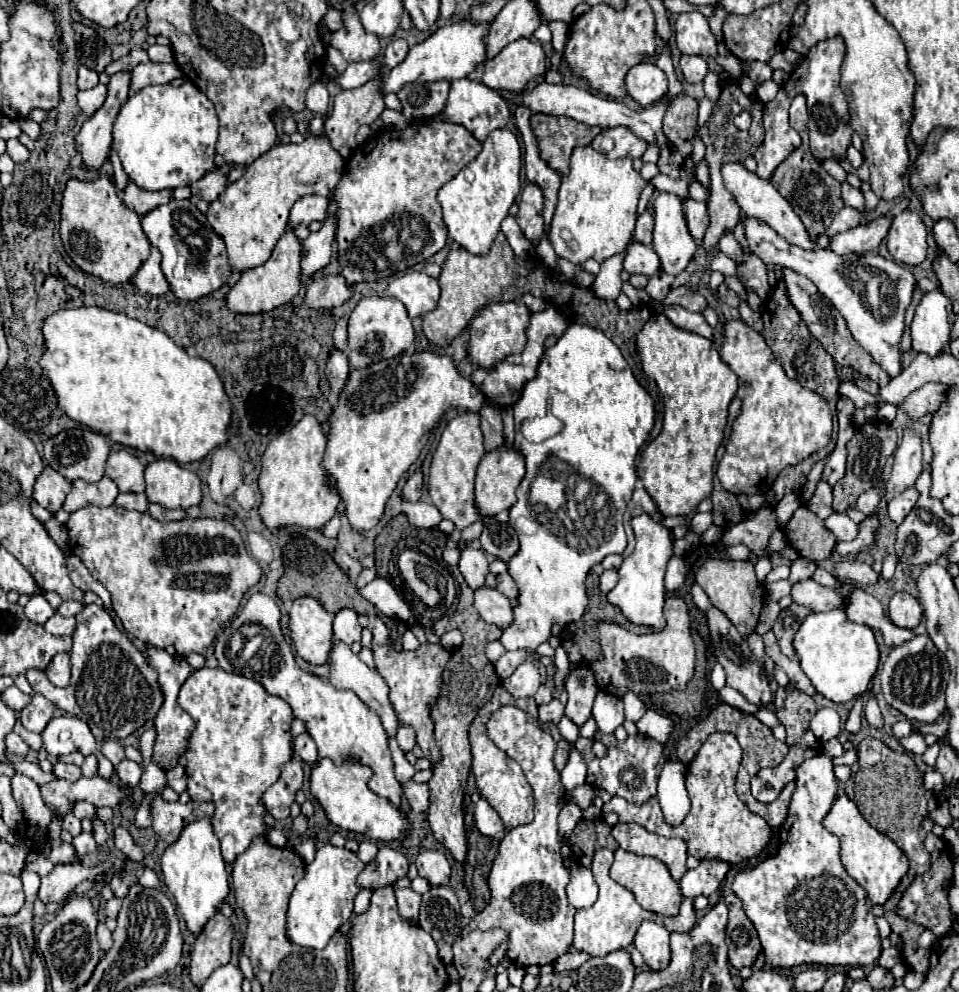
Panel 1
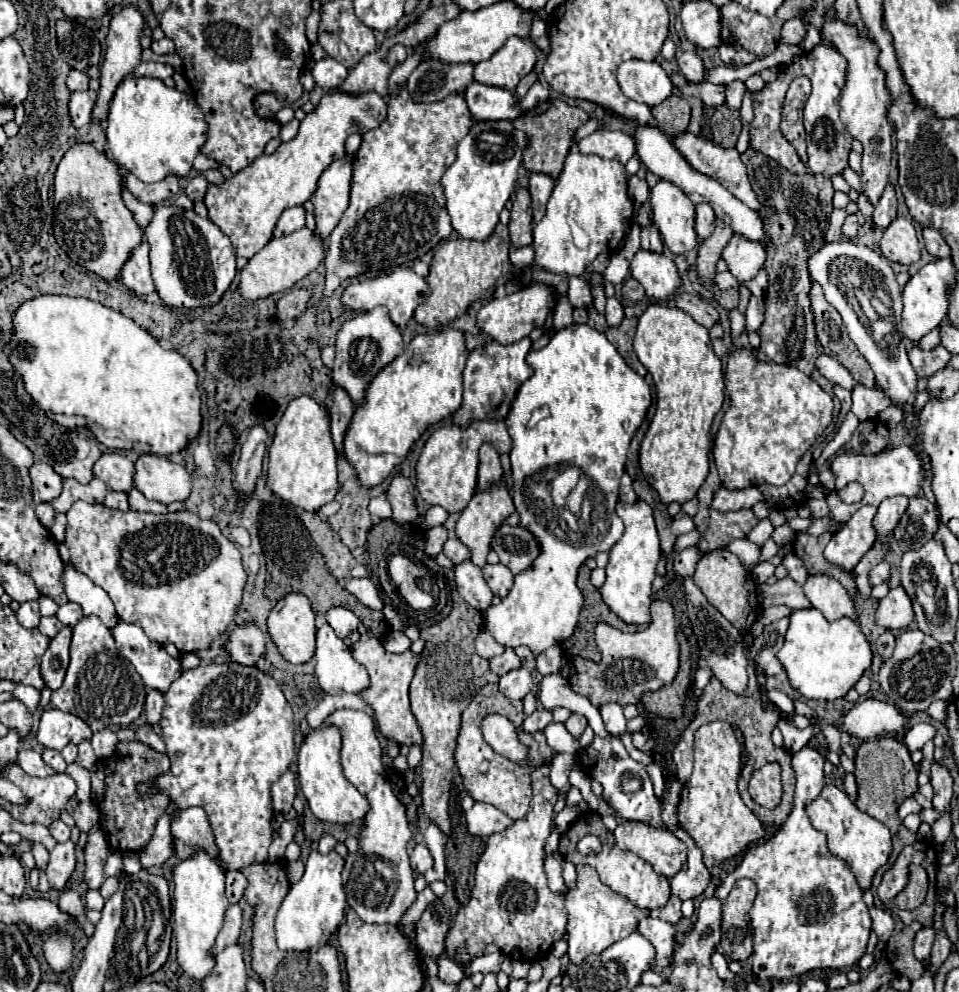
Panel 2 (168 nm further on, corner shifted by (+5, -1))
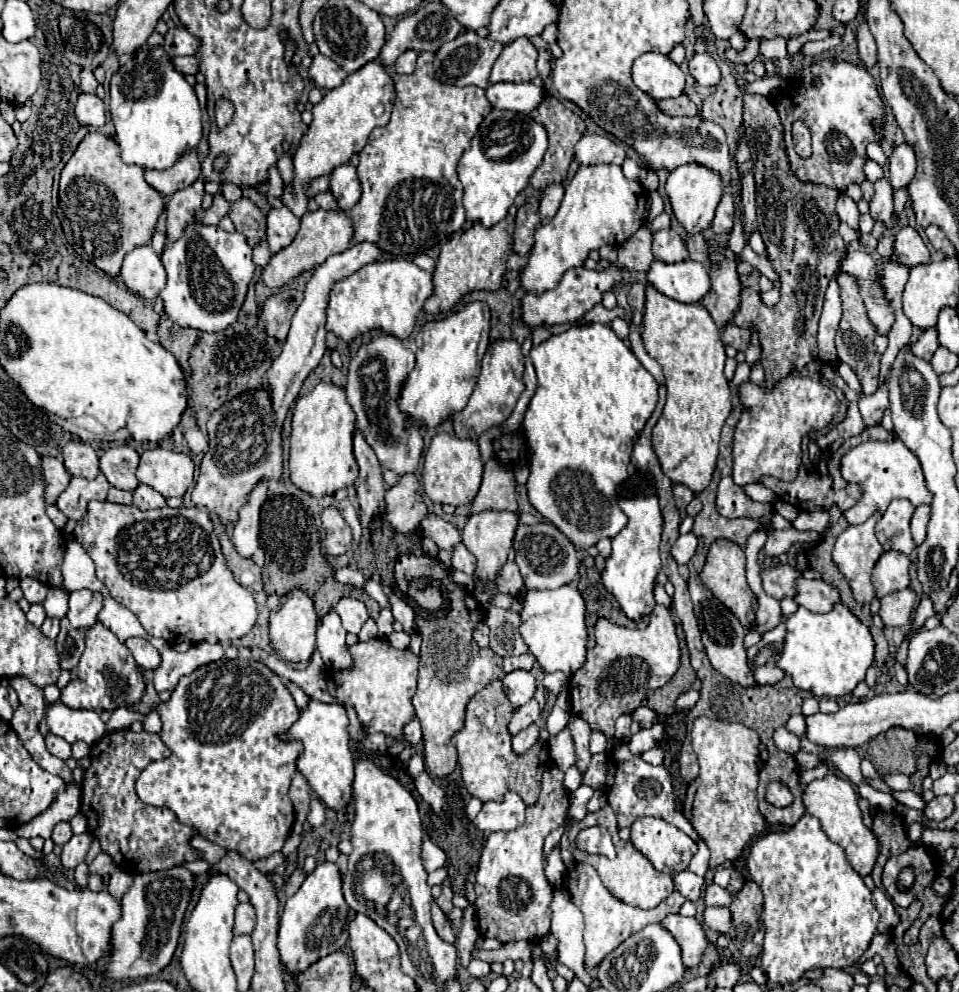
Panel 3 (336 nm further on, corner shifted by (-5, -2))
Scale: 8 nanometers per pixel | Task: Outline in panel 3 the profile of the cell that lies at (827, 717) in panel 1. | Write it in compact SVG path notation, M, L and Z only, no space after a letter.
M794 715L794 717L790 717L788 719L788 723L786 723L786 729L790 731L790 733L794 733L794 735L804 735L804 731L806 731L806 725L804 725L804 715Z

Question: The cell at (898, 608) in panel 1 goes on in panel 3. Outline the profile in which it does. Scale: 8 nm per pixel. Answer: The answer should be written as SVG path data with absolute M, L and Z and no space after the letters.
M902 589L880 599L880 617L886 627L906 627L910 625L912 611L916 607L916 593L912 589Z

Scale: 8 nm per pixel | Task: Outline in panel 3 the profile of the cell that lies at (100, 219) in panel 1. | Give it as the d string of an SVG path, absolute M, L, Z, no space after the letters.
M90 131L60 173L58 219L72 249L104 273L116 277L122 259L138 245L150 243L158 215L164 211L164 195L144 181L144 169L126 165L112 137Z

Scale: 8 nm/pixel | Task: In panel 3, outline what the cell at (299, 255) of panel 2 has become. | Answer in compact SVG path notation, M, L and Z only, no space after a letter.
M326 209L308 211L300 219L300 231L298 231L296 239L288 247L284 247L276 255L272 255L270 263L264 267L262 281L268 287L288 285L302 271L312 269L316 265L322 265L330 255L342 253L344 249L348 249L350 241L352 241L352 217L348 217L346 211L342 211L342 209L334 209L334 211L326 211Z

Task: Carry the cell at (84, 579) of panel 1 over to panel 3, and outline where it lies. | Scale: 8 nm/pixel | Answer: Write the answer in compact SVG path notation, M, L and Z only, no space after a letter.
M132 637L126 641L126 647L130 649L130 653L134 655L136 663L142 667L142 669L156 669L160 665L160 655L158 651L146 641L146 639L140 639L140 637Z

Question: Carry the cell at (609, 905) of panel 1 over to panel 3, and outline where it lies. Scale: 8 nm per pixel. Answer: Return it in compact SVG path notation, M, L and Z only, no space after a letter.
M576 863L572 869L564 875L564 889L574 901L574 905L580 907L586 919L586 931L584 931L584 943L586 943L586 967L596 967L610 951L614 951L622 941L626 941L632 933L644 929L648 923L658 923L670 913L678 913L680 905L686 901L678 891L674 891L670 897L666 897L658 907L654 909L638 909L632 905L622 903L620 899L612 897L610 891L602 885L598 873L594 867L586 863Z

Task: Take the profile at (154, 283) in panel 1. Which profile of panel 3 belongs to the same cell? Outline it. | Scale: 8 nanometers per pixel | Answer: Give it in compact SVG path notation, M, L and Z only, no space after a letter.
M150 245L136 247L124 257L120 277L124 285L142 299L156 299L166 285L166 271Z

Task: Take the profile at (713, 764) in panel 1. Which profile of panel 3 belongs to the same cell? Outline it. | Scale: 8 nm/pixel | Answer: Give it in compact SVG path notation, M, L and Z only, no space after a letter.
M710 717L694 719L692 747L698 755L700 775L690 783L684 799L684 817L710 849L710 869L736 859L744 847L764 831L764 817L758 811L758 759L760 737L742 723L716 721Z

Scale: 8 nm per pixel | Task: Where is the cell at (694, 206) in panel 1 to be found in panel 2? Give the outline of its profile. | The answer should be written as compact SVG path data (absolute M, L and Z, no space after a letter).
M696 204L696 234L698 234L698 240L704 240L706 236L712 234L714 230L714 210L708 206L708 204Z

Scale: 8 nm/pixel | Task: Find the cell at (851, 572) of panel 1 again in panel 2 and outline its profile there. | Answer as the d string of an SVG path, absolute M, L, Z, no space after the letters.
M880 562L876 568L870 570L870 584L872 584L872 586L882 584L884 580L888 580L888 574L890 574L890 564Z

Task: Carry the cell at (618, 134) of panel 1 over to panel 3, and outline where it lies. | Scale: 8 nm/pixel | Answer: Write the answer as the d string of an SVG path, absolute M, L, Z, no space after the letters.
M584 135L574 147L574 161L580 165L600 165L600 163L622 165L624 159L626 151L622 149L622 145L600 135Z

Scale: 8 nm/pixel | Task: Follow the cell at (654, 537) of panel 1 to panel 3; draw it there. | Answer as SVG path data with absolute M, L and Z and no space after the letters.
M634 497L634 499L620 499L620 509L628 517L626 527L612 539L612 553L606 557L606 567L602 571L604 587L616 597L622 611L628 619L638 621L642 615L652 613L654 609L654 579L662 567L660 563L660 533L662 533L662 513L658 507L658 497Z

